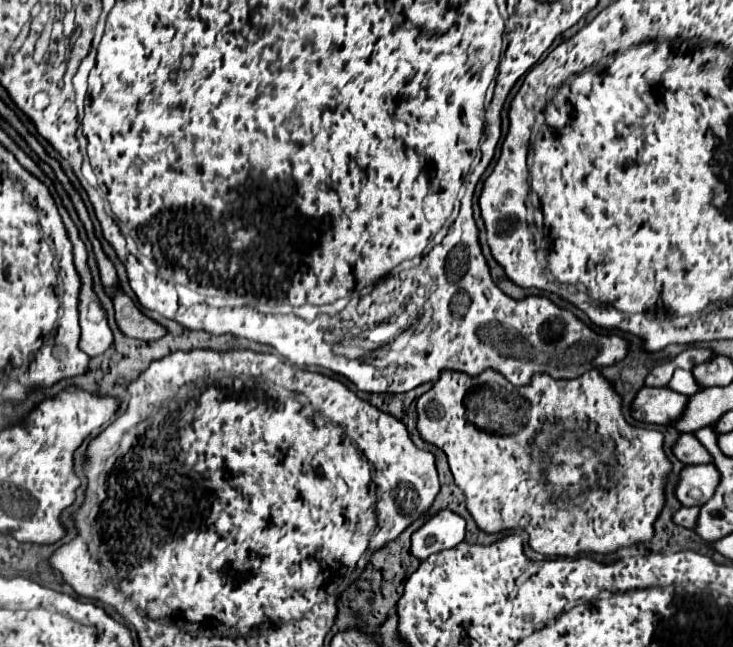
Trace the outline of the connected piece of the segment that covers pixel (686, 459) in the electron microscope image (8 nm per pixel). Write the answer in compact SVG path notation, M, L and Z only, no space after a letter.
M681 434L677 444L673 446L673 454L683 464L709 464L713 460L711 454L705 452L705 446L701 446L701 442L697 442L695 434Z

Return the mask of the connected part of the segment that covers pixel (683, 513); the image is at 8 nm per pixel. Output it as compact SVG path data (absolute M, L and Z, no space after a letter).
M681 508L675 512L673 520L677 520L677 524L681 524L685 528L695 528L697 514L699 514L699 508Z

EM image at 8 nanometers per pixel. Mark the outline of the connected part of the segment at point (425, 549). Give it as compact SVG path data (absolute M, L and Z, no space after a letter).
M441 510L427 520L417 532L413 532L411 554L419 560L427 560L431 554L457 546L465 538L465 520L449 510Z

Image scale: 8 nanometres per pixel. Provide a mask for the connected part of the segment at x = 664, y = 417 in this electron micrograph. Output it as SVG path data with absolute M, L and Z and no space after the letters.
M645 386L633 400L633 418L651 424L669 424L681 418L687 404L689 396L677 394L667 386L663 388Z

